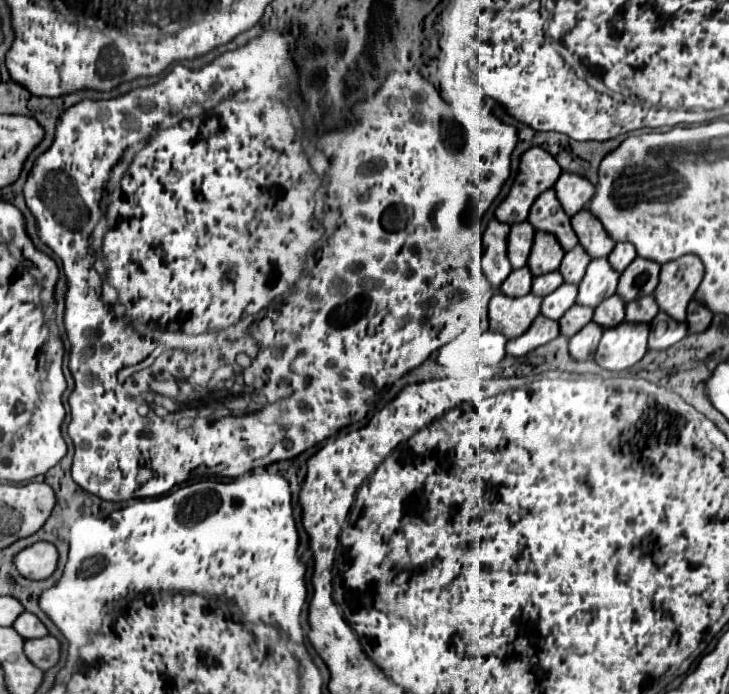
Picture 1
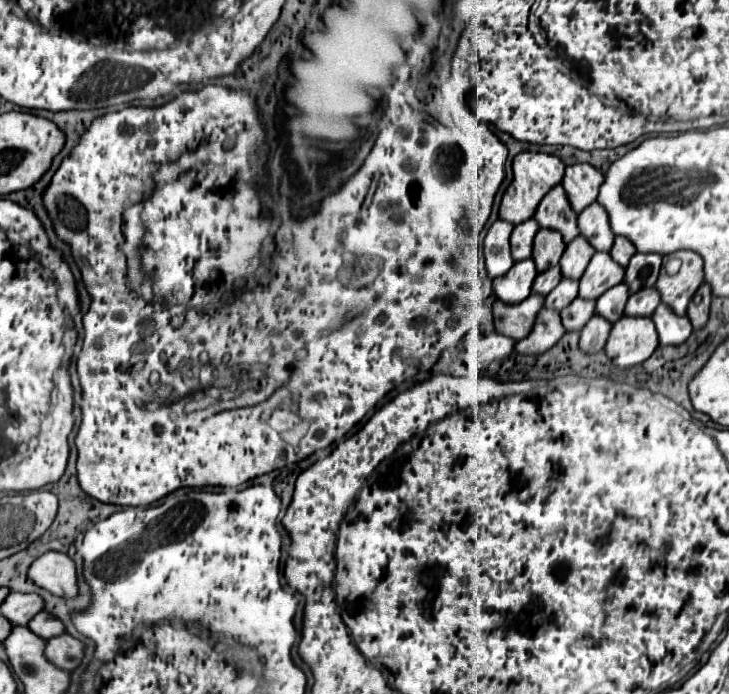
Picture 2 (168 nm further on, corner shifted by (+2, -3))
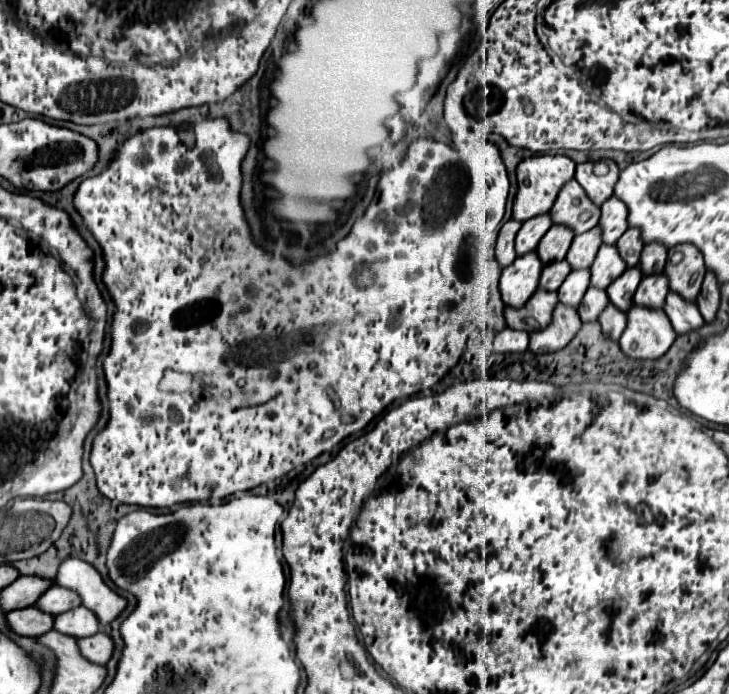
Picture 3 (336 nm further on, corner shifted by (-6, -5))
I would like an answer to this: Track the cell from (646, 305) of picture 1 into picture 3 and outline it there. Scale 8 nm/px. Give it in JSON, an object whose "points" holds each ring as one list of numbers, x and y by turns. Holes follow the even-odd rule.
{"points":[[663,272,661,274,649,274,649,276,643,276,643,280,639,282,639,290,635,290,633,302,639,306,663,308,667,292,669,292,667,276]]}

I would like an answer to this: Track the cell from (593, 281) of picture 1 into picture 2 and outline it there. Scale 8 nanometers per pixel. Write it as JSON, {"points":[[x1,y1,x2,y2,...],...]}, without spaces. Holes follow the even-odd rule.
{"points":[[595,252,585,274,579,280,579,296,585,300,597,300,603,292,621,284,625,270,613,262,607,252]]}

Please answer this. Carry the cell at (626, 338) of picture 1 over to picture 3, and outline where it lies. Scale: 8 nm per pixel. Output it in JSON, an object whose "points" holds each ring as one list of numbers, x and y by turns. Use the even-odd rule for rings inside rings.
{"points":[[631,306,629,322,619,340,621,350,637,360,661,358,677,338,665,310,651,310,645,306]]}

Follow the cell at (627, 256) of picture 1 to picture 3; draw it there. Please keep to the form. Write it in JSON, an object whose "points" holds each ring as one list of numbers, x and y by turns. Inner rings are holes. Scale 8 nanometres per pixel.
{"points":[[627,228,627,232,617,242,617,248,621,258,627,262,627,266,637,266,641,250,643,250,643,240,639,238,639,230]]}

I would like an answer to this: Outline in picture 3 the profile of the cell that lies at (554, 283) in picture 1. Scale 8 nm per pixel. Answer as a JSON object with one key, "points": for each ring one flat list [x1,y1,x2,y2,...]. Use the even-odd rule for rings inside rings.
{"points":[[559,260,559,262,553,262,551,266,545,266,541,280,539,280,539,288,559,290,559,286,563,284,563,280,567,278,569,272,571,272,571,268,569,268,567,260]]}

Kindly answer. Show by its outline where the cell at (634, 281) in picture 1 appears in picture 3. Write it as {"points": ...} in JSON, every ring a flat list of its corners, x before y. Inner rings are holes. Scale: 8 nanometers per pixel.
{"points":[[659,242,645,244,639,260,639,268,643,274,659,274,663,272,667,262,667,248,659,246]]}

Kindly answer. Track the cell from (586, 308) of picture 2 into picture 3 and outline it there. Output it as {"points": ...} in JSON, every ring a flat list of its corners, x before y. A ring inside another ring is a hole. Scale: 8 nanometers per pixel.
{"points":[[589,286,589,290,585,292,581,304,579,304,579,316,583,322,593,322,599,318,599,314,603,312,603,308,607,306,609,298,605,290,599,290,595,286]]}

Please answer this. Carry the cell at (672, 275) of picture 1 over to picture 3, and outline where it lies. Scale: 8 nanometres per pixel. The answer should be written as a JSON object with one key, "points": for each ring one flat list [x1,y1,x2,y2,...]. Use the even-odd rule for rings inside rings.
{"points":[[691,244,675,246,673,250,679,250,683,254,683,260,679,264,667,262,665,274,669,278,669,288,687,300,695,300,701,290,703,276,707,272,703,264,703,254,699,252,697,246]]}

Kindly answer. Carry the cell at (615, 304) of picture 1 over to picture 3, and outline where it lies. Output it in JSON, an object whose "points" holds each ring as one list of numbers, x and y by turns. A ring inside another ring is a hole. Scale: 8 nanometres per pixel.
{"points":[[639,266,627,268,619,278,615,278,615,282,611,282,611,286,607,288,607,296,609,300,623,312,629,310,629,306,633,304,633,294,639,286,639,280,643,278,643,272,639,270]]}

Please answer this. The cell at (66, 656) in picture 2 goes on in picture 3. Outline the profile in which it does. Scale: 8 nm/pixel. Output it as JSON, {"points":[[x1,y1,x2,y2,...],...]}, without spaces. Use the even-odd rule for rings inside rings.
{"points":[[97,632,95,636,81,638,79,648,81,648,81,654,87,660,97,662,97,664,107,664,109,658,113,656,115,644,113,644,113,638,107,632]]}

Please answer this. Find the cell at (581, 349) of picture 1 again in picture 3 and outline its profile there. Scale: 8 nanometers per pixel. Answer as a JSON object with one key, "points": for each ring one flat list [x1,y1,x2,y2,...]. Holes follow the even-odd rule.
{"points":[[611,302,607,304,607,308,601,312,599,322,603,326,603,332,611,338,611,340,619,340,625,326,627,326,627,314,623,310,619,310,617,306,611,306]]}

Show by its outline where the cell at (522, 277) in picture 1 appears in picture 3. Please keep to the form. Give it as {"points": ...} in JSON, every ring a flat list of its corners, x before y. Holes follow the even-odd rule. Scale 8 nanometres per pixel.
{"points":[[537,252,517,256,511,266,505,266,499,280,503,302,513,308,523,306,537,290,541,270,543,270,543,264]]}

